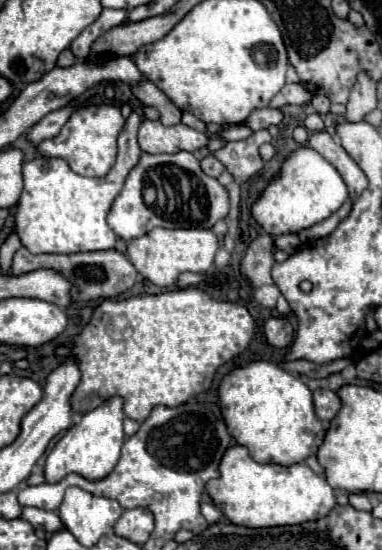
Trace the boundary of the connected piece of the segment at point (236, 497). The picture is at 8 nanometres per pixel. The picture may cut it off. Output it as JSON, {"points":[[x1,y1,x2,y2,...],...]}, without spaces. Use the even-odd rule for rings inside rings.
{"points":[[245,446,227,448,221,460,221,476,207,484,215,506,233,522,247,528,293,526,325,518,335,506,335,490,323,476,317,476,305,462,293,466,257,464]]}

